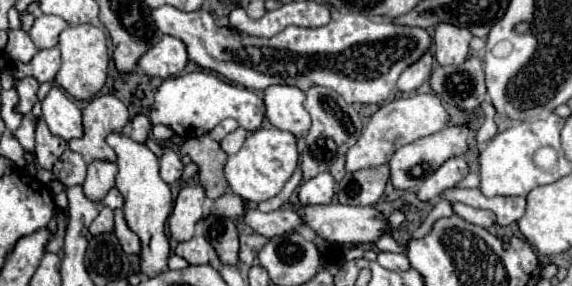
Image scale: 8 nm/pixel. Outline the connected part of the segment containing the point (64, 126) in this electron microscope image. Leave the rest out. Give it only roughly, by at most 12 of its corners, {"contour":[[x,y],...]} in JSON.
{"contour":[[58,86],[42,100],[50,132],[82,136],[82,110]]}

